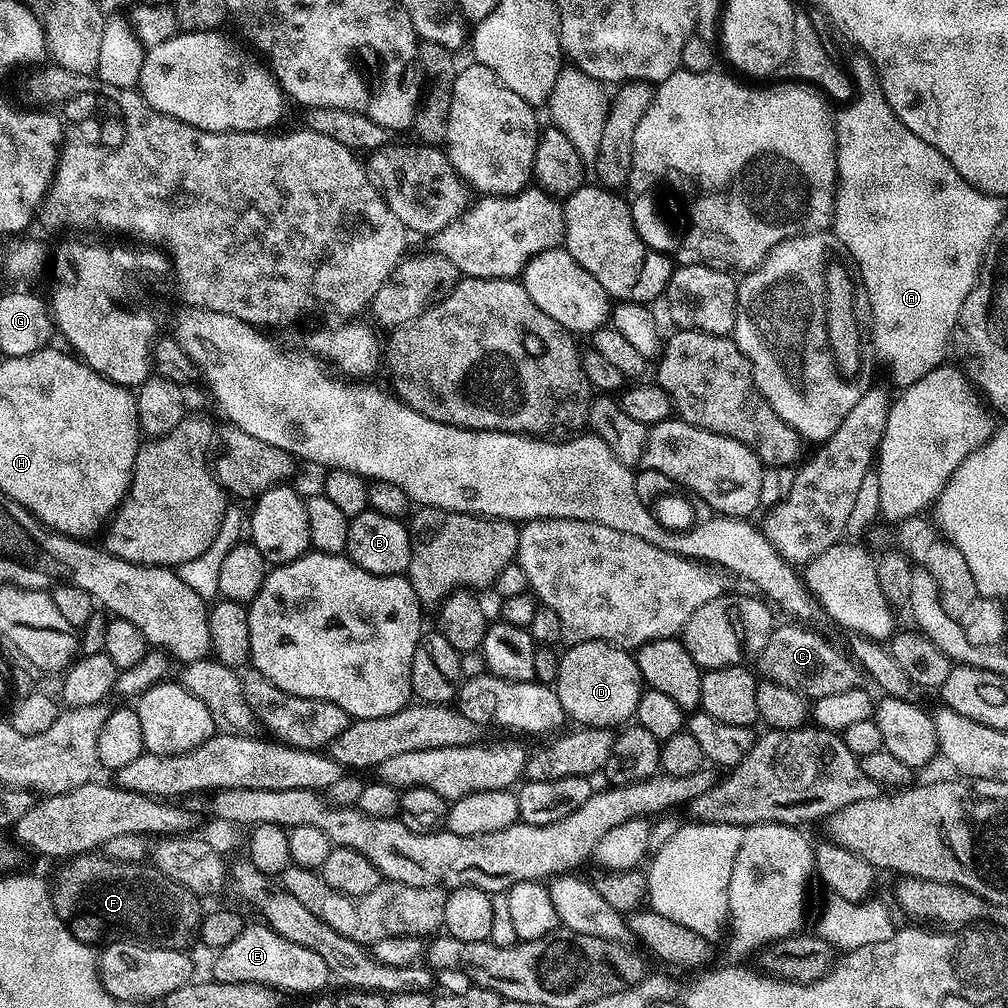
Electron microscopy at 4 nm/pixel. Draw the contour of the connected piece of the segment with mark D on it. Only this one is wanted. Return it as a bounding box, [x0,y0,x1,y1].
[554,640,642,728]

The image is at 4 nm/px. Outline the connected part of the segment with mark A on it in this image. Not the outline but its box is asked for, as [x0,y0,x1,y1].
[834,54,1006,389]

